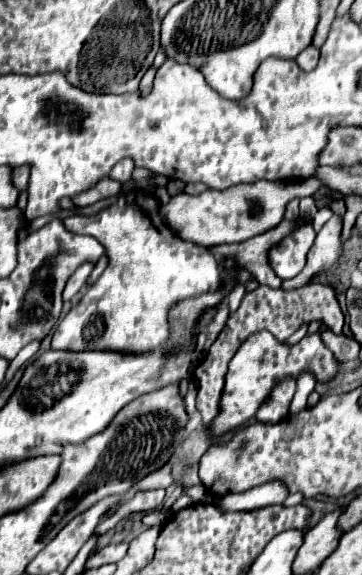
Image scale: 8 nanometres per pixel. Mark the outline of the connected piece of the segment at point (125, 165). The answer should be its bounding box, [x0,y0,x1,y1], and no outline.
[108,159,134,183]

